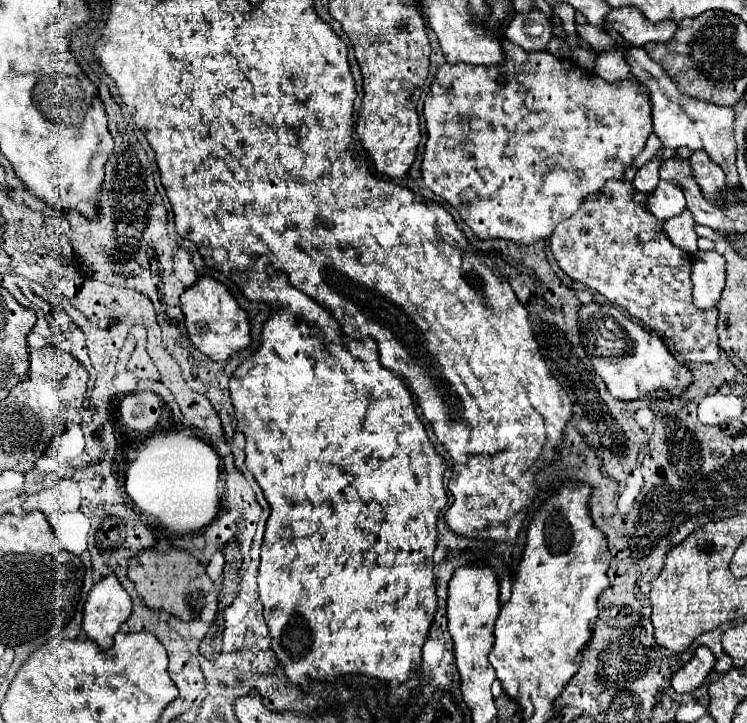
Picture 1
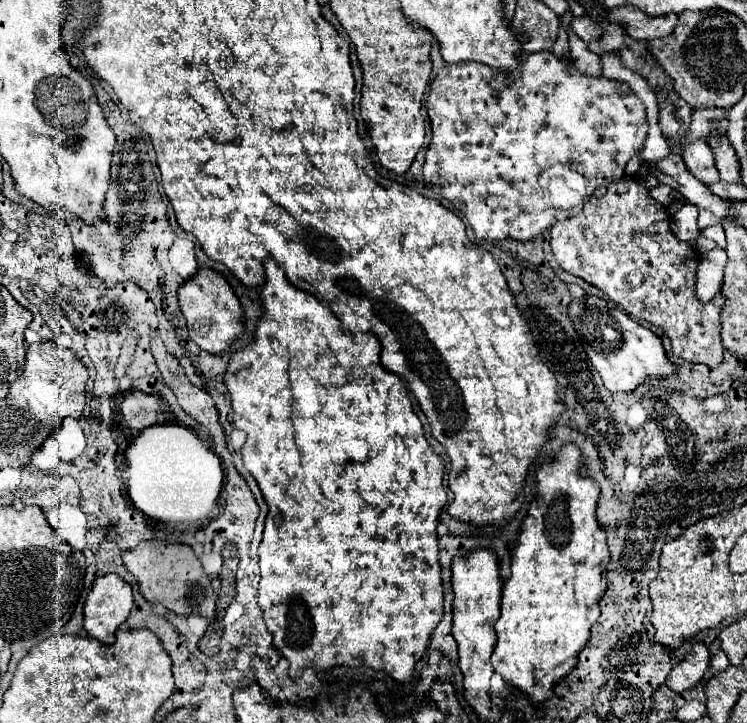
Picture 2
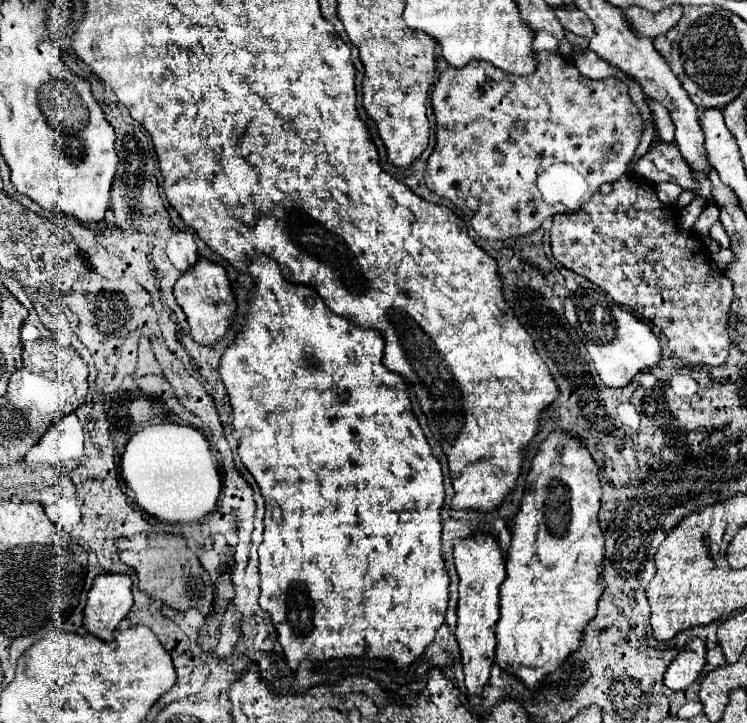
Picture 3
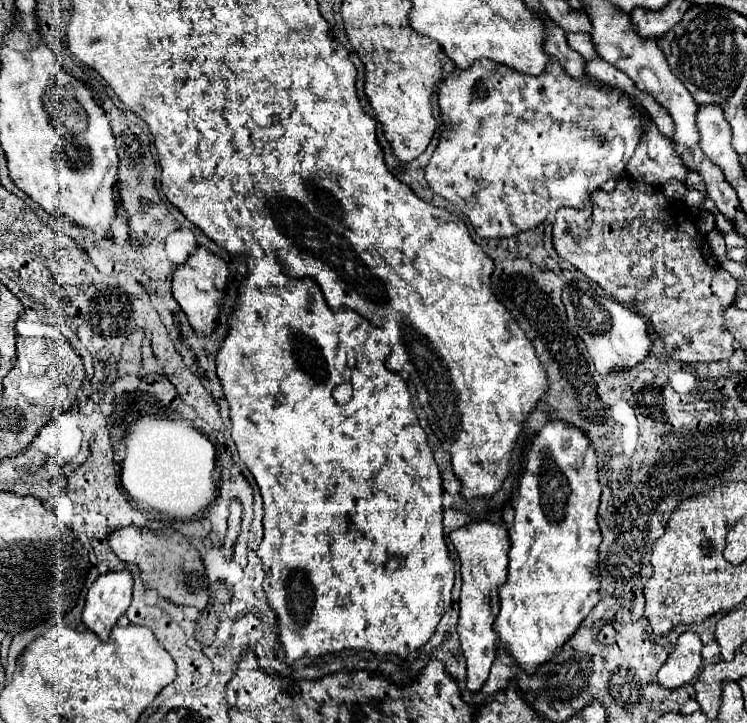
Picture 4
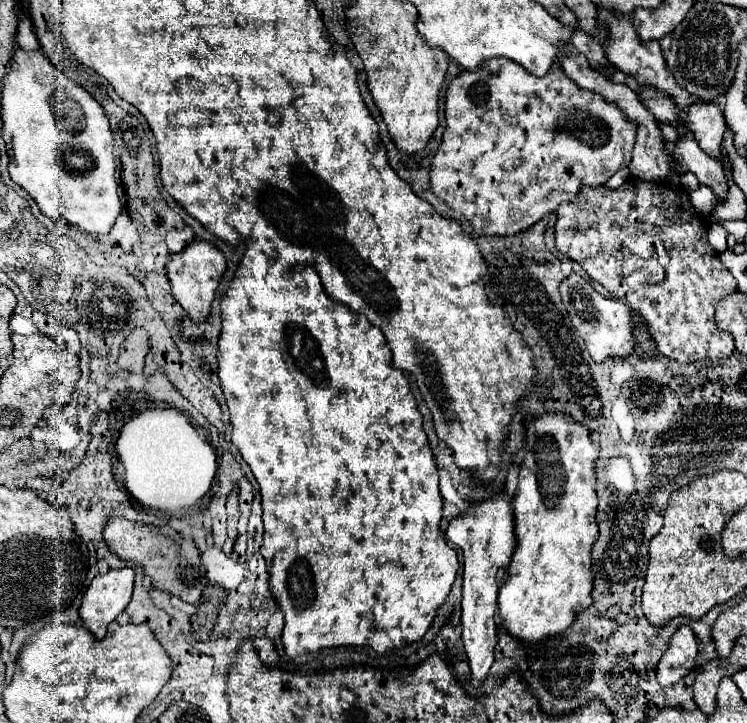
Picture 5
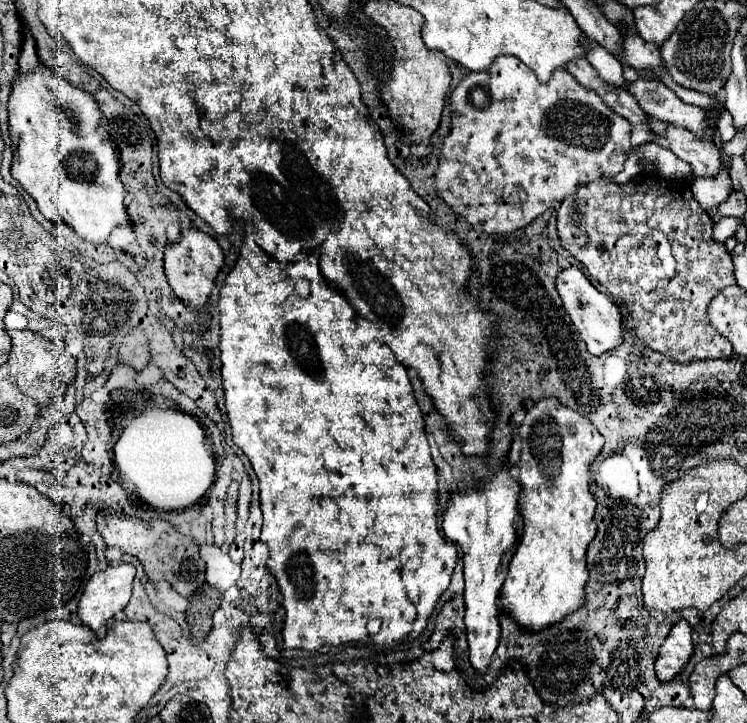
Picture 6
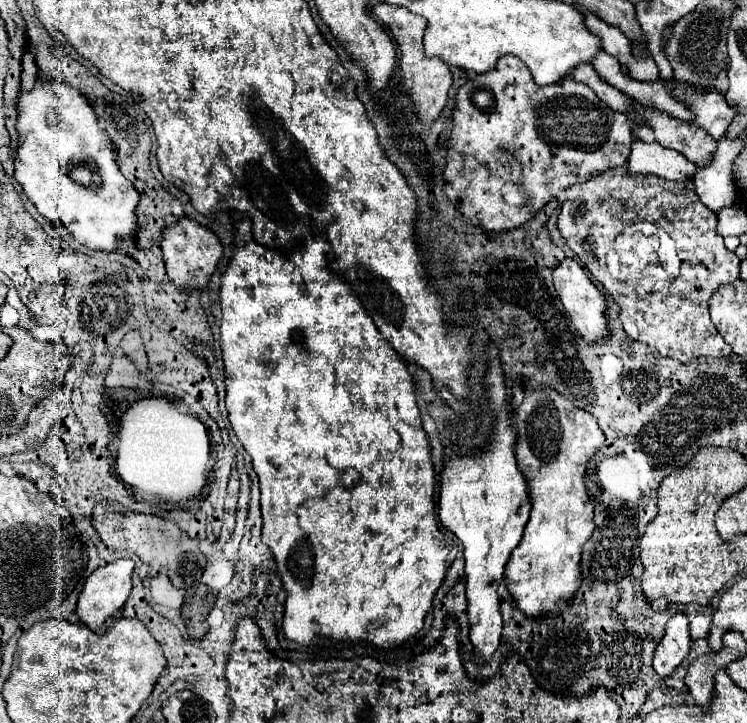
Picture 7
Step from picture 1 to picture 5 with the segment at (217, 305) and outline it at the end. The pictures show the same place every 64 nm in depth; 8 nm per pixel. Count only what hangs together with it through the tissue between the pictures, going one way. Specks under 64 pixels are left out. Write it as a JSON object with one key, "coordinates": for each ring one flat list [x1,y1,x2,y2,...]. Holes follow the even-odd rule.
{"coordinates":[[194,240,180,254,170,256,166,270,172,284,172,294,178,300,178,304,188,312,188,318,196,324,206,322,210,316,212,300,216,296,216,288,226,272,226,258,222,256,222,252,216,250,210,242]]}

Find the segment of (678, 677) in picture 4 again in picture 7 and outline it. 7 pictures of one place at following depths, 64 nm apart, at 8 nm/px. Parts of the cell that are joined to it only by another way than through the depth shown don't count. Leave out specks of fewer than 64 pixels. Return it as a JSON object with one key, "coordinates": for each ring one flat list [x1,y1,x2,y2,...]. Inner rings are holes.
{"coordinates":[[676,614,668,622,666,634,654,652,654,670,660,676,670,676,676,670,676,666,680,666,682,660,688,656,688,652,690,652,688,616]]}

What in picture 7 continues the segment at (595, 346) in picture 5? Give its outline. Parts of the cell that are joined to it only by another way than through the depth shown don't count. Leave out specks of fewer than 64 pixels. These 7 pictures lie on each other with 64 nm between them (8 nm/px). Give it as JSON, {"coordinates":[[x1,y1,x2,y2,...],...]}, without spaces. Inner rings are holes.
{"coordinates":[[566,258,554,270,554,286,556,286,556,292,568,312,572,324,580,332,580,336,590,344,602,344,610,336,610,326,608,326,608,316,606,316,608,302,606,302,606,296,586,276,584,268,578,262,572,262,570,258]]}

